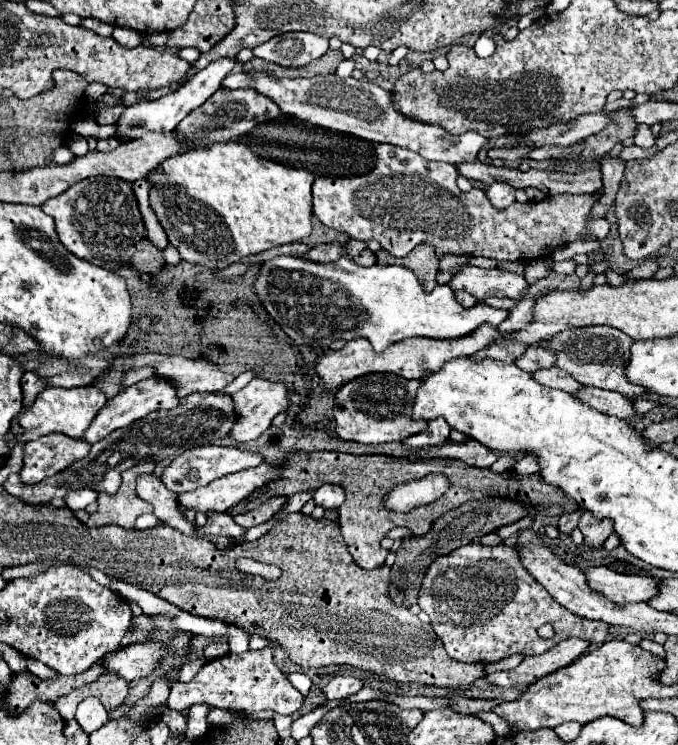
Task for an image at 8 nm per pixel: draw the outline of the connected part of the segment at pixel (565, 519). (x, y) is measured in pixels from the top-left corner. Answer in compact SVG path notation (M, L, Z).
M577 510L577 512L571 512L571 514L561 516L561 518L559 518L559 524L557 524L559 532L571 534L571 530L577 526L577 522L579 522L579 518L581 518L581 512L583 512L583 510Z

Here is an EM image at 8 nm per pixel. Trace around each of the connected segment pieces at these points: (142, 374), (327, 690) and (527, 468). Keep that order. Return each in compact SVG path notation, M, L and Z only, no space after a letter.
M129 368L129 370L125 370L125 376L123 376L121 386L127 388L127 386L131 386L131 384L141 382L143 378L149 378L151 374L153 374L151 368Z
M335 676L329 680L329 684L323 688L323 694L327 700L345 700L361 690L361 680L355 676Z
M527 455L516 462L514 469L519 475L531 475L539 471L539 462L535 456Z

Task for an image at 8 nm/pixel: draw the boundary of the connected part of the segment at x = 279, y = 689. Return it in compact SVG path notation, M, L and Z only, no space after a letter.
M273 648L247 650L243 654L225 654L221 658L209 660L191 682L181 684L175 682L171 686L171 694L167 706L177 712L189 710L193 704L211 704L221 710L241 710L241 712L257 712L257 710L273 710L277 714L293 716L303 706L303 694L293 688L287 676L273 662Z

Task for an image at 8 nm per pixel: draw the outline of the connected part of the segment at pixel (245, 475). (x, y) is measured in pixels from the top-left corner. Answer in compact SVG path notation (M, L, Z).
M263 462L261 466L255 466L251 470L233 472L231 476L223 476L219 480L213 480L211 484L197 488L195 492L185 492L185 496L179 496L179 508L183 512L195 510L195 512L227 512L229 508L237 506L241 500L245 500L251 492L263 488L265 484L279 480L283 474L279 466Z

